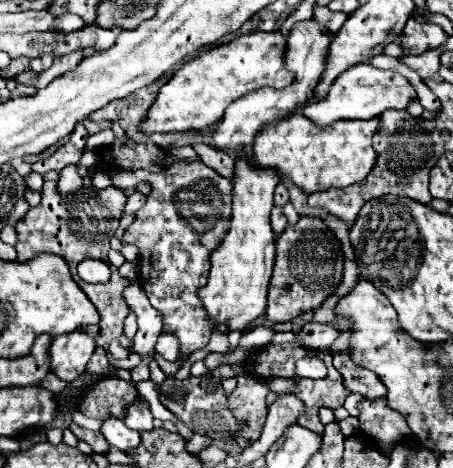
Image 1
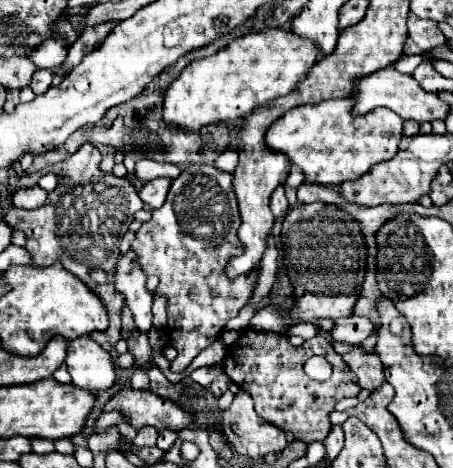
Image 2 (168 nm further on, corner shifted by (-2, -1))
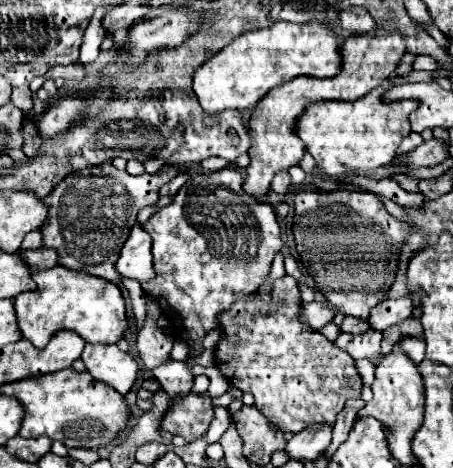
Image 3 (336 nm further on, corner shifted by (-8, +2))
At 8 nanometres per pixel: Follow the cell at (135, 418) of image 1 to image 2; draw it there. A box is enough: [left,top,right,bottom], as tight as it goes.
[132,426,158,448]

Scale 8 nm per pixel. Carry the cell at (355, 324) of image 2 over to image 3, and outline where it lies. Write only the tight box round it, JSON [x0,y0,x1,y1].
[368,297,412,331]

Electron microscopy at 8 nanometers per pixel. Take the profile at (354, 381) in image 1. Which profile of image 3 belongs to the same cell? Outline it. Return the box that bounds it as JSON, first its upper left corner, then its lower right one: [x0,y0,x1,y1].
[334,329,384,363]

